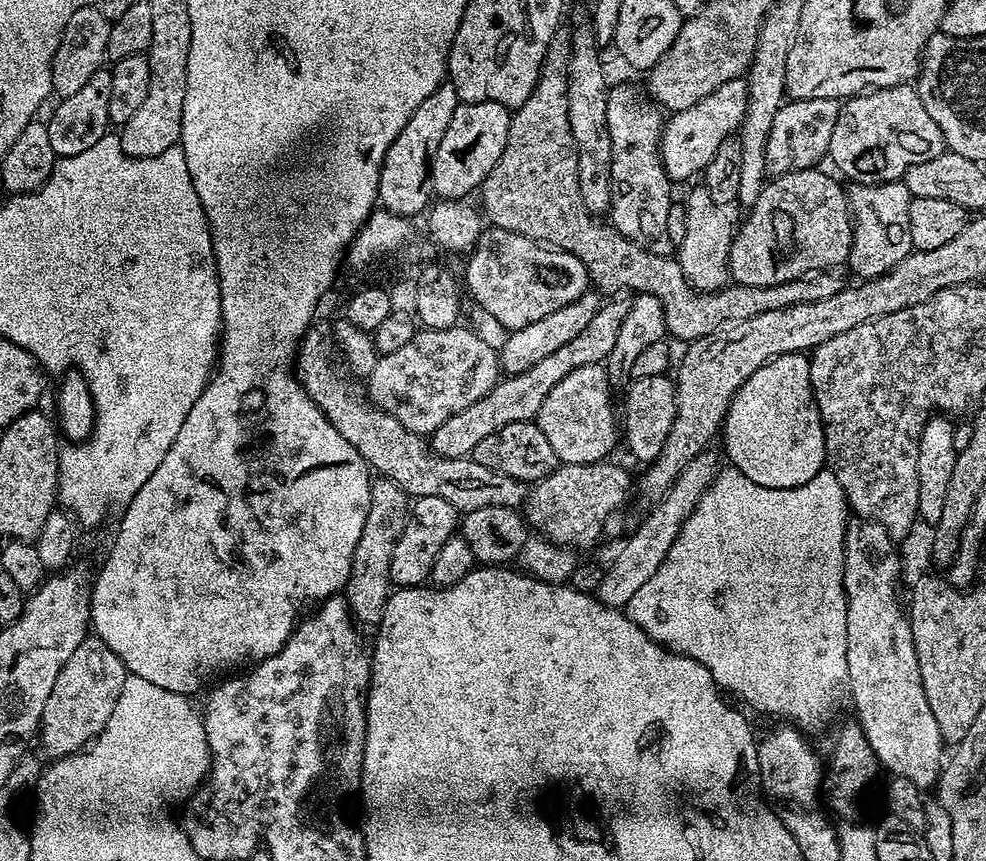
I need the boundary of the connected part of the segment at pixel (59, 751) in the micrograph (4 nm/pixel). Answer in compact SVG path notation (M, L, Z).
M89 634L84 641L66 658L66 666L58 674L54 682L54 690L50 690L50 698L46 698L46 706L42 710L42 718L38 729L38 744L52 755L52 758L72 756L75 752L85 751L97 736L102 734L106 722L110 722L110 714L114 714L114 705L118 702L118 694L122 694L122 686L129 676L129 671L123 662L102 642L99 636Z

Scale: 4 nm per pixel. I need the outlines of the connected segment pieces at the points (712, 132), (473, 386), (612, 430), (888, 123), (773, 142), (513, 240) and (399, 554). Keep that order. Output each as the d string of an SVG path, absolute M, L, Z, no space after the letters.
M731 80L718 86L718 90L706 94L706 98L694 106L667 117L660 133L660 157L669 180L679 182L690 179L695 172L696 175L703 173L710 158L714 158L718 151L718 146L722 146L725 138L739 129L748 105L747 95L742 94L741 88L740 80Z
M463 326L446 330L429 328L417 331L406 346L377 359L374 374L366 381L366 396L380 411L402 422L408 432L428 438L446 418L478 402L501 376L497 349L491 348L478 333Z
M604 364L578 366L546 394L542 410L534 423L546 434L546 442L554 449L557 461L563 464L590 464L603 461L618 440L618 416L612 413L614 389L608 382Z
M911 83L871 91L876 95L876 184L899 181L910 166L938 158L945 152L942 130L938 130L938 122L930 118L922 98Z
M830 98L789 99L781 104L778 114L774 114L774 126L770 126L770 138L766 142L767 175L775 178L819 165L819 160L828 156L830 134L834 134L834 122L838 122L840 106L840 100Z
M501 228L485 230L467 260L467 293L469 290L480 303L481 310L493 316L504 330L530 326L530 322L538 322L546 318L546 314L554 314L554 310L570 306L570 302L590 288L586 266L578 262L574 254Z
M421 496L411 505L406 530L402 530L402 538L394 546L394 554L390 558L390 578L396 588L415 588L423 585L432 575L434 558L438 558L438 550L446 546L451 536L458 532L458 513L446 498L437 496Z

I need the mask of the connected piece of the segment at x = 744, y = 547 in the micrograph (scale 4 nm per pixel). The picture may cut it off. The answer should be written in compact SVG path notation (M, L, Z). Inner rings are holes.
M721 467L715 479L701 495L696 508L680 526L677 540L670 546L665 560L654 576L643 583L634 596L630 598L626 614L656 644L677 652L680 656L694 658L702 662L714 678L717 688L725 693L733 692L741 696L752 708L760 712L769 712L772 716L785 716L785 721L797 722L799 725L820 724L832 712L832 699L836 696L836 687L843 685L848 678L846 662L846 606L848 599L844 593L844 531L848 529L850 509L838 478L830 470L821 470L797 488L767 488L758 486L746 478L736 468Z

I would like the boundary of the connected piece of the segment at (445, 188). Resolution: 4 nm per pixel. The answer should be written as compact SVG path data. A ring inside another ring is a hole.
M483 100L469 104L457 103L454 118L450 118L450 126L446 134L442 134L438 150L432 153L431 191L442 200L464 200L475 188L477 191L483 185L484 179L494 170L494 166L498 166L502 150L506 150L511 121L509 109L503 108L498 102Z

